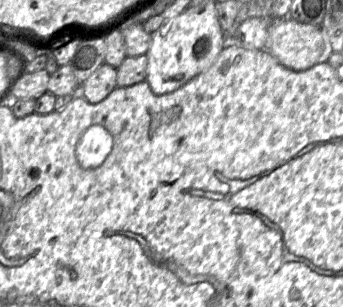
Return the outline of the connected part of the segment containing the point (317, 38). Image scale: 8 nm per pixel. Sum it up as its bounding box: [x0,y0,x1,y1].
[266,17,326,72]

